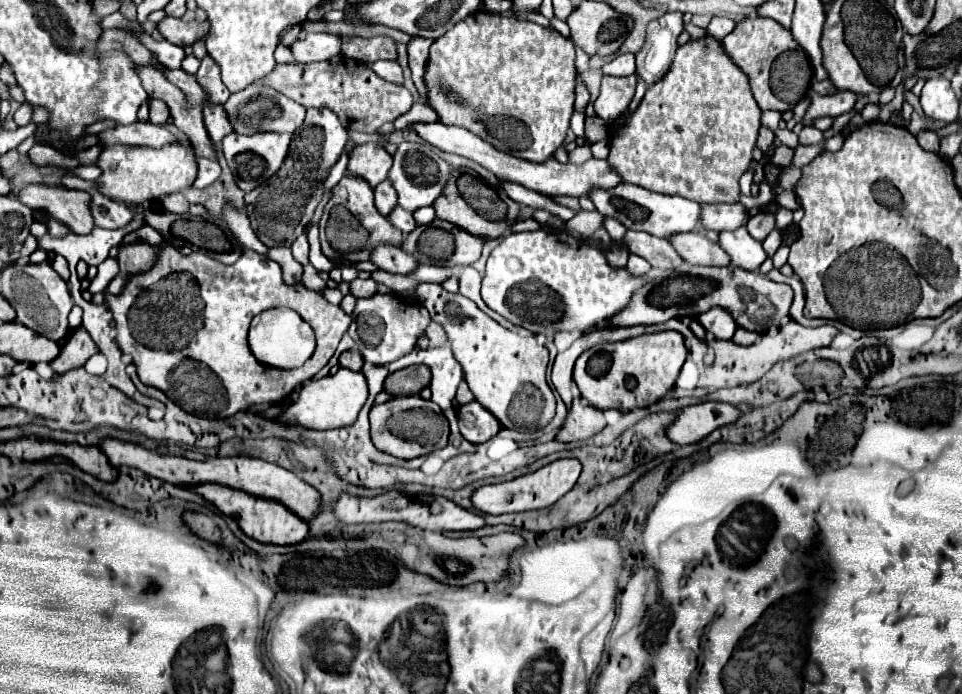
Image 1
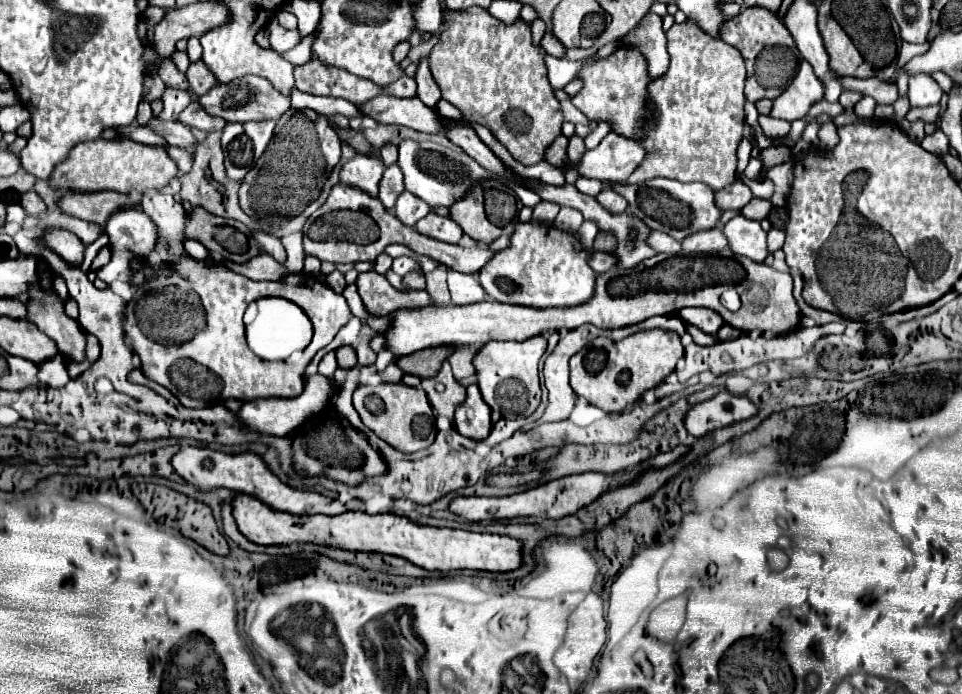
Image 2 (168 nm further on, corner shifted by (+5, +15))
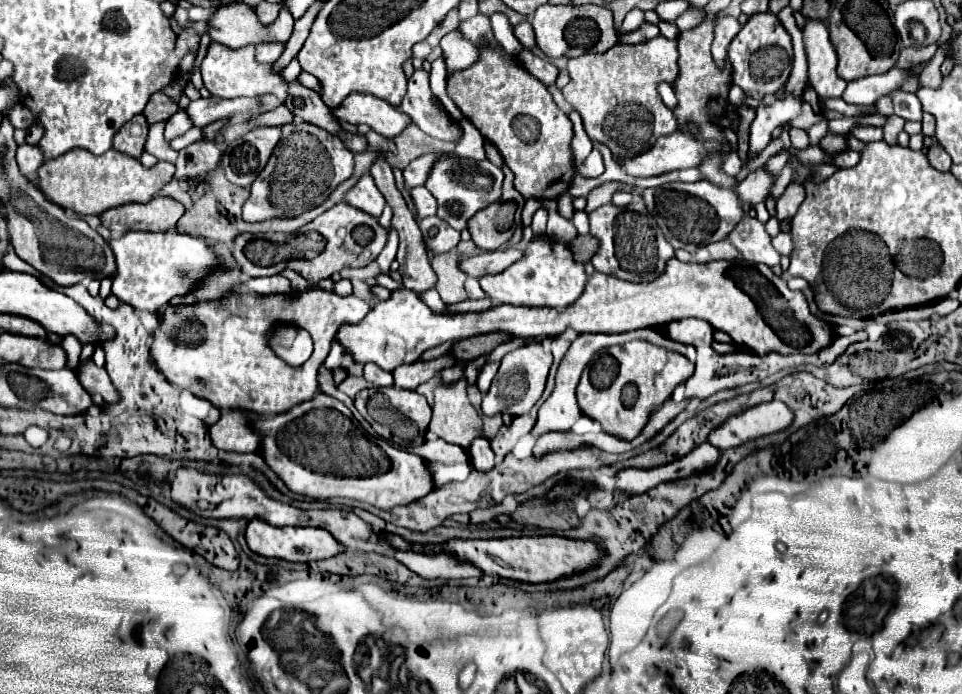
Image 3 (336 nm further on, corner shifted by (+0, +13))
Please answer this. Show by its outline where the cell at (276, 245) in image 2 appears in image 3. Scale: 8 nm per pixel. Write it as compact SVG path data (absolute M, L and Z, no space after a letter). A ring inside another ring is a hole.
M289 267L287 269L283 269L283 273L281 273L283 277L287 277L289 281L291 281L291 285L293 285L293 291L305 291L305 289L309 289L311 287L311 283L307 283L303 277L299 277L299 275L295 275Z

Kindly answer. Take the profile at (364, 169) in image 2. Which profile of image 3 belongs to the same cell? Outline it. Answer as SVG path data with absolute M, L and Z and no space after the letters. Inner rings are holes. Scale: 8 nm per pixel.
M361 175L361 179L355 183L355 187L351 187L345 193L345 203L379 217L383 207L385 207L385 199L381 195L381 191L375 187L375 181L371 179L371 175Z

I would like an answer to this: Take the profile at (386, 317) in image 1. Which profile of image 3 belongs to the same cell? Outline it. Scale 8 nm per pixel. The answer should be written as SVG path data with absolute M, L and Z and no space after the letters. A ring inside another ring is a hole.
M367 363L367 365L365 365L363 377L365 377L367 381L371 381L375 387L393 385L393 375L391 375L389 371L383 371L381 367L375 367L375 363Z

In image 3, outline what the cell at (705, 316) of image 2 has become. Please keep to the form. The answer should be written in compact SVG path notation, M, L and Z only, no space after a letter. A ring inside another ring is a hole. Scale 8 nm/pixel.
M679 319L667 325L667 335L675 341L699 347L713 343L713 327L701 319Z

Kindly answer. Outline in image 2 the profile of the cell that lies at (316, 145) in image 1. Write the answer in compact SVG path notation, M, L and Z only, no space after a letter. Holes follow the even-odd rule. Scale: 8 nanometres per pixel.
M312 109L286 111L274 129L274 137L266 153L256 161L254 169L240 185L240 207L256 221L286 219L302 213L312 201L318 199L326 179L340 161L338 135L328 119Z

